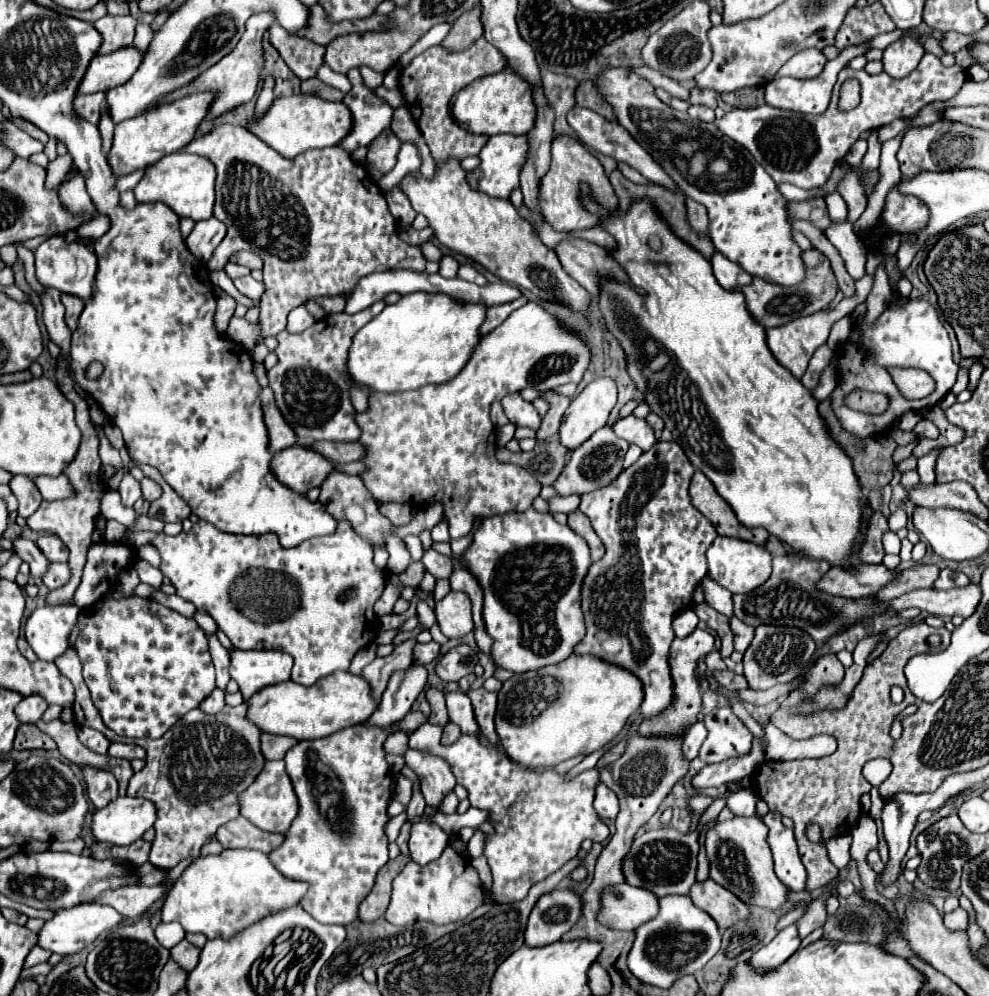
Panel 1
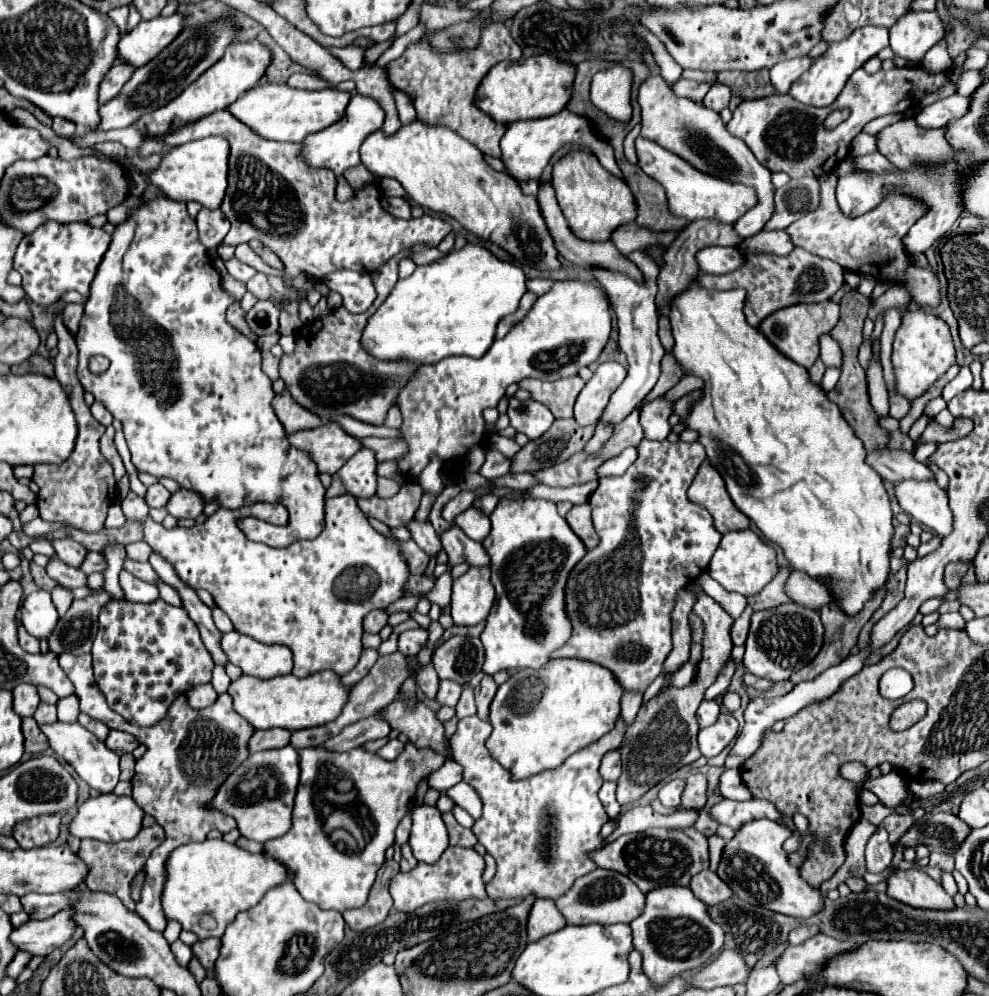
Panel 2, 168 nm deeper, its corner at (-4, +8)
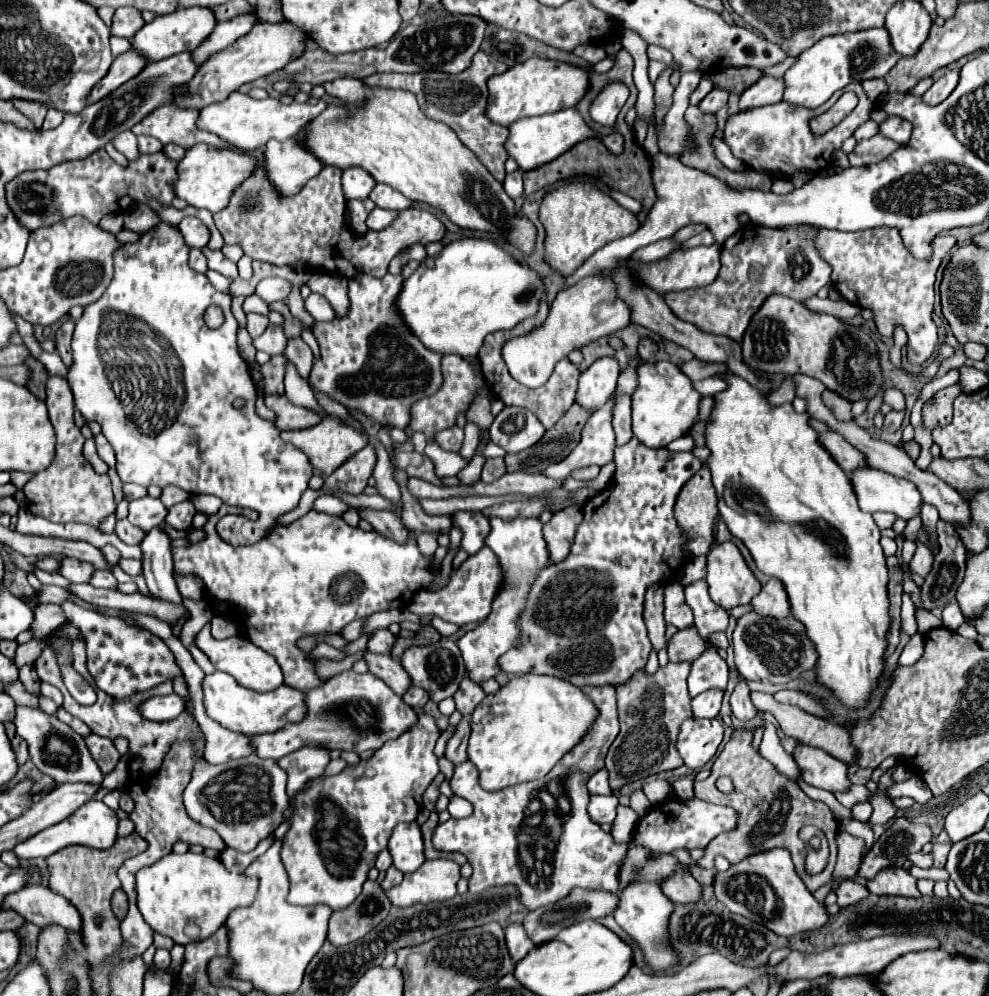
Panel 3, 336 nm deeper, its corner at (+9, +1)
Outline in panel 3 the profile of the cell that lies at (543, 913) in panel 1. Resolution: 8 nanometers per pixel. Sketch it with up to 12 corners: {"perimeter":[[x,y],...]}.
{"perimeter":[[521,924],[505,928],[505,942],[515,964],[533,944]]}

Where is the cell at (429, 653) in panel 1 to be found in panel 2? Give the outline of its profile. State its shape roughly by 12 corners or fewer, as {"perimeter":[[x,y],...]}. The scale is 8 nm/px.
{"perimeter":[[426,629],[404,631],[398,649],[406,655],[418,655],[428,643]]}

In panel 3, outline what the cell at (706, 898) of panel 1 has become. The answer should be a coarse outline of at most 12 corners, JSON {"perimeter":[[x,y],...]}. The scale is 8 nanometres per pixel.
{"perimeter":[[685,866],[659,882],[675,904],[701,898],[701,884]]}

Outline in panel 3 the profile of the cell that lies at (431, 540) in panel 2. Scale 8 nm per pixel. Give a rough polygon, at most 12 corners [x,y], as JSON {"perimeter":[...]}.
{"perimeter":[[361,508],[377,532],[405,542],[407,528],[399,514],[391,510]]}

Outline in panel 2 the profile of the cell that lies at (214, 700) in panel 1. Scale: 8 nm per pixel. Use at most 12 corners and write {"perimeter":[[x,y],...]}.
{"perimeter":[[212,683],[188,691],[190,707],[204,709],[216,703]]}

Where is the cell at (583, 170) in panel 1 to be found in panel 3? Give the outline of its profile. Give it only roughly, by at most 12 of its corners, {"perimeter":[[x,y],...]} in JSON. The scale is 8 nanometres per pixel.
{"perimeter":[[591,182],[547,192],[543,260],[563,278],[641,226]]}

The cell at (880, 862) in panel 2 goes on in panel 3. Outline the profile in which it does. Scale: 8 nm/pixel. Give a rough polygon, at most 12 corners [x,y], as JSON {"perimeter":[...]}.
{"perimeter":[[845,818],[839,820],[839,830],[861,836],[873,844],[873,830],[869,824]]}

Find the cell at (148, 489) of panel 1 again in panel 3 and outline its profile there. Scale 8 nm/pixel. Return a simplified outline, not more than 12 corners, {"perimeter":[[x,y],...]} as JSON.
{"perimeter":[[157,498],[129,502],[127,520],[149,532],[167,516]]}

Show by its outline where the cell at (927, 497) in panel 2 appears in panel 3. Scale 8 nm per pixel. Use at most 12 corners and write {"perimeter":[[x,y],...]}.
{"perimeter":[[863,466],[849,474],[859,508],[911,520],[921,494]]}

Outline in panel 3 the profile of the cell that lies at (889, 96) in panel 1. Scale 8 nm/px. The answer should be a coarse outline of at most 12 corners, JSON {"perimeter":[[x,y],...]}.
{"perimeter":[[851,82],[857,108],[821,136],[829,110],[789,102],[737,112],[725,142],[749,168],[789,178],[825,170],[875,104]]}

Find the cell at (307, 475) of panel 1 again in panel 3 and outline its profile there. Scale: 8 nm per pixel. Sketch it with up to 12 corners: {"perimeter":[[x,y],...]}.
{"perimeter":[[327,414],[305,430],[281,432],[329,476],[367,446],[367,436]]}

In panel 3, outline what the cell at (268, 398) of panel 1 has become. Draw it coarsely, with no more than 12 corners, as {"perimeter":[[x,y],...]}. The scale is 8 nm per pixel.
{"perimeter":[[265,394],[277,428],[301,430],[321,422],[321,414],[295,406],[285,394]]}

